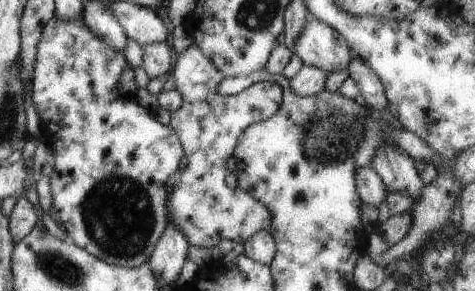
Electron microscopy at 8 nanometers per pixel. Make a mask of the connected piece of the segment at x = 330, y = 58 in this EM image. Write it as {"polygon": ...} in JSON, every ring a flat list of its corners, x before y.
{"polygon":[[314,17,307,18,291,47,291,54,303,64,320,68,328,75,346,69,349,52,344,38]]}

